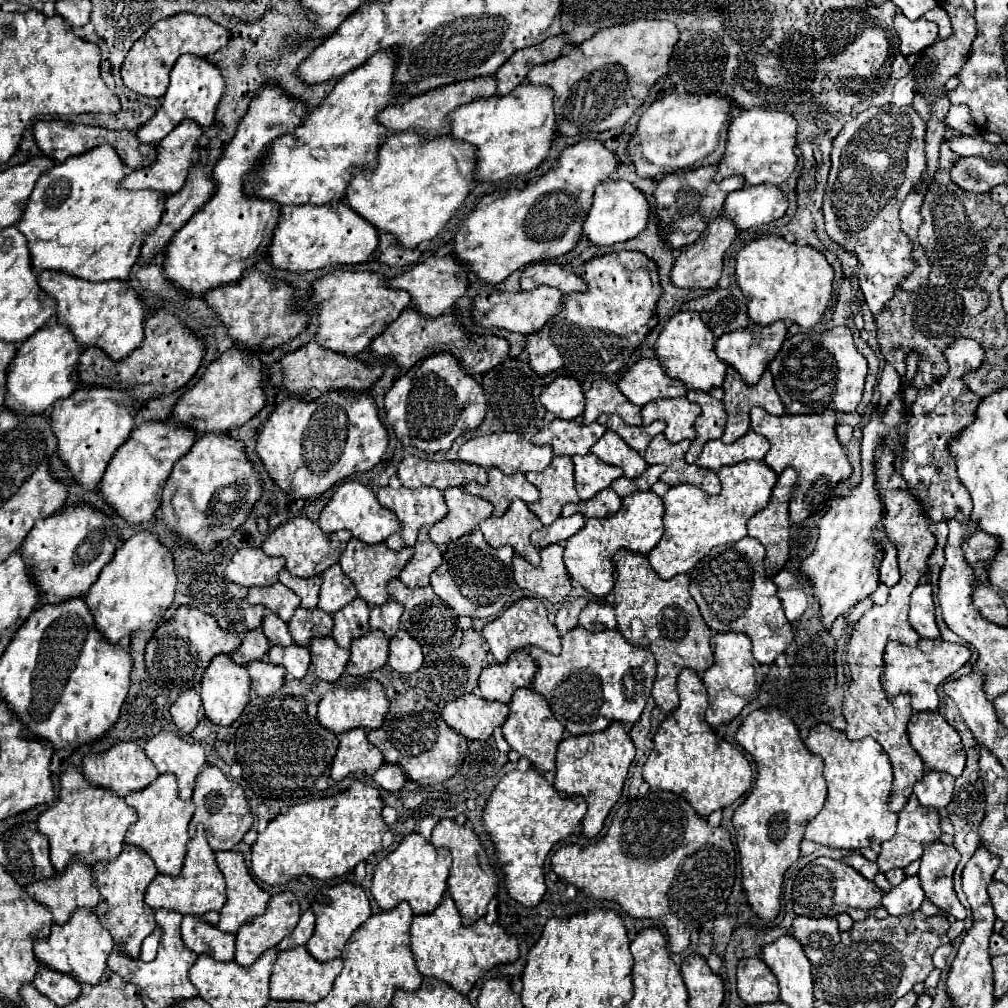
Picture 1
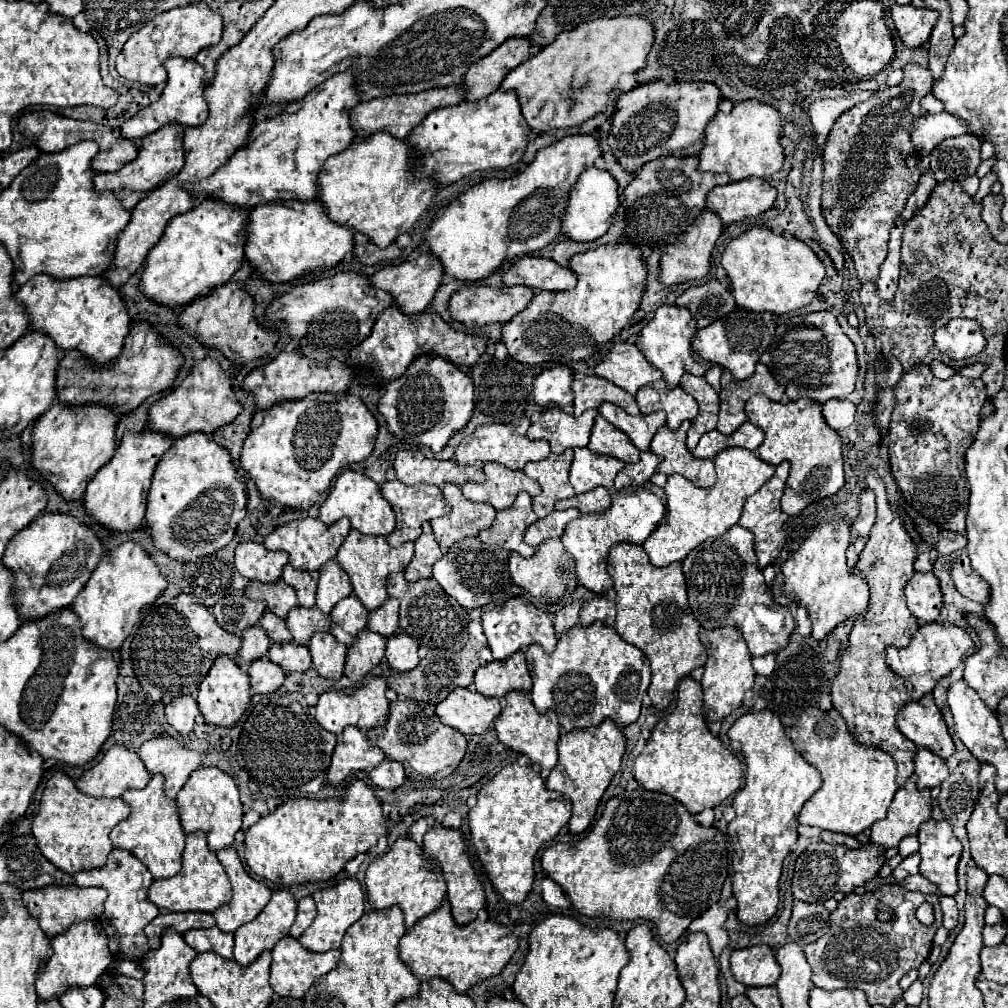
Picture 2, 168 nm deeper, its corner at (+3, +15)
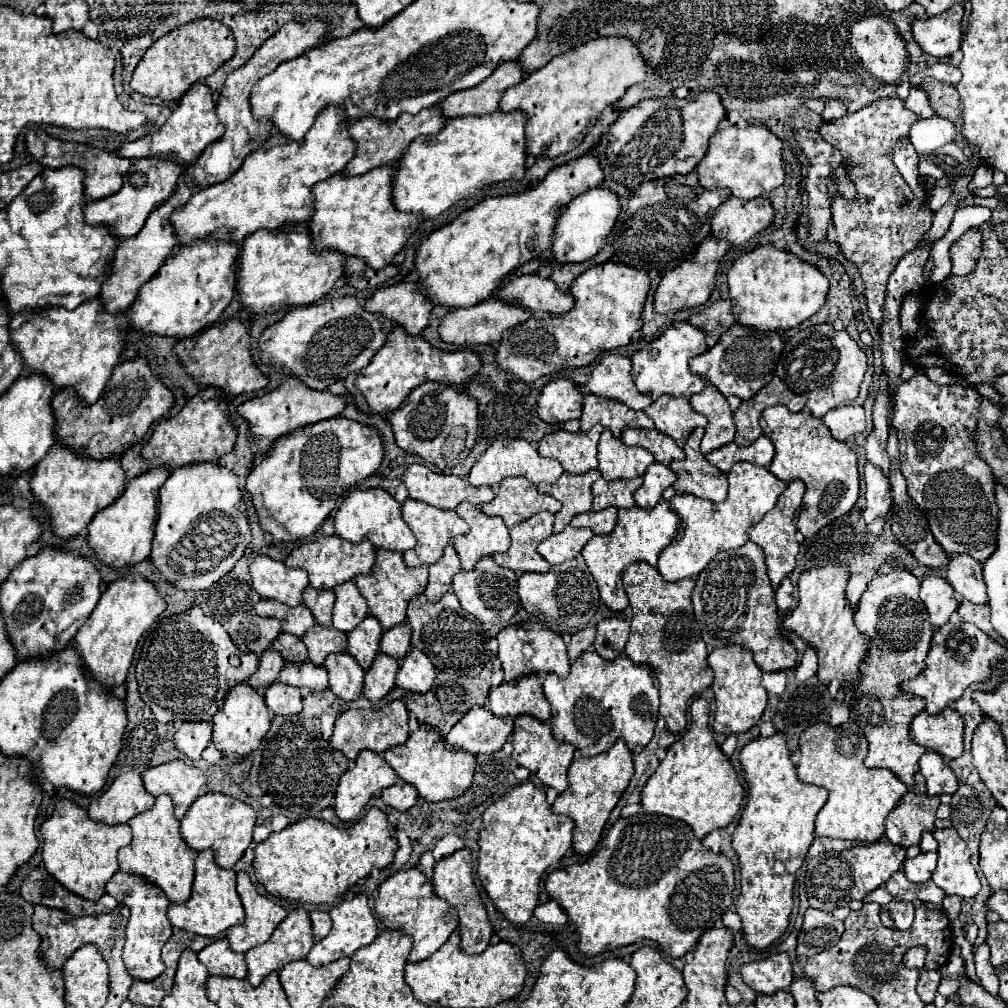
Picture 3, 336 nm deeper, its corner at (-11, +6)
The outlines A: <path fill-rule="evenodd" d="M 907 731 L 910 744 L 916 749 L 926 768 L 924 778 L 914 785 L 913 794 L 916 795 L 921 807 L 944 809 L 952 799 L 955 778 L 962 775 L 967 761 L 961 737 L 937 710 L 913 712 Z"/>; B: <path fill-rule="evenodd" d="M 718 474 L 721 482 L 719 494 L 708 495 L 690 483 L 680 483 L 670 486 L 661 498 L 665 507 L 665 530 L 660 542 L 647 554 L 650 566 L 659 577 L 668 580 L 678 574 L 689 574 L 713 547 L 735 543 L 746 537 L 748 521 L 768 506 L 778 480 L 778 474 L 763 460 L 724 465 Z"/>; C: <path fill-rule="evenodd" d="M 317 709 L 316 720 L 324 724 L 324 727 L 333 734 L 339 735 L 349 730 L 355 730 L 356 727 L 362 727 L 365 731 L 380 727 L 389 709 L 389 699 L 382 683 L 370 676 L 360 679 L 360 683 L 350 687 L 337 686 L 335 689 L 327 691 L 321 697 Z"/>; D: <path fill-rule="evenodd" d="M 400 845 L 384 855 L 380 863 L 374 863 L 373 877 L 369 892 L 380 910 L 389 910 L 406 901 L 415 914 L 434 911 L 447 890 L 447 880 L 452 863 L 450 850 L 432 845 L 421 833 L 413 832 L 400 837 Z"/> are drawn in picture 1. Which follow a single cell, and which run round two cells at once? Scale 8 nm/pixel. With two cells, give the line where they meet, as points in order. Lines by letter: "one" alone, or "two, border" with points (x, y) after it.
A: two, border (926, 770), (947, 772), (955, 777)
B: one
C: one
D: one

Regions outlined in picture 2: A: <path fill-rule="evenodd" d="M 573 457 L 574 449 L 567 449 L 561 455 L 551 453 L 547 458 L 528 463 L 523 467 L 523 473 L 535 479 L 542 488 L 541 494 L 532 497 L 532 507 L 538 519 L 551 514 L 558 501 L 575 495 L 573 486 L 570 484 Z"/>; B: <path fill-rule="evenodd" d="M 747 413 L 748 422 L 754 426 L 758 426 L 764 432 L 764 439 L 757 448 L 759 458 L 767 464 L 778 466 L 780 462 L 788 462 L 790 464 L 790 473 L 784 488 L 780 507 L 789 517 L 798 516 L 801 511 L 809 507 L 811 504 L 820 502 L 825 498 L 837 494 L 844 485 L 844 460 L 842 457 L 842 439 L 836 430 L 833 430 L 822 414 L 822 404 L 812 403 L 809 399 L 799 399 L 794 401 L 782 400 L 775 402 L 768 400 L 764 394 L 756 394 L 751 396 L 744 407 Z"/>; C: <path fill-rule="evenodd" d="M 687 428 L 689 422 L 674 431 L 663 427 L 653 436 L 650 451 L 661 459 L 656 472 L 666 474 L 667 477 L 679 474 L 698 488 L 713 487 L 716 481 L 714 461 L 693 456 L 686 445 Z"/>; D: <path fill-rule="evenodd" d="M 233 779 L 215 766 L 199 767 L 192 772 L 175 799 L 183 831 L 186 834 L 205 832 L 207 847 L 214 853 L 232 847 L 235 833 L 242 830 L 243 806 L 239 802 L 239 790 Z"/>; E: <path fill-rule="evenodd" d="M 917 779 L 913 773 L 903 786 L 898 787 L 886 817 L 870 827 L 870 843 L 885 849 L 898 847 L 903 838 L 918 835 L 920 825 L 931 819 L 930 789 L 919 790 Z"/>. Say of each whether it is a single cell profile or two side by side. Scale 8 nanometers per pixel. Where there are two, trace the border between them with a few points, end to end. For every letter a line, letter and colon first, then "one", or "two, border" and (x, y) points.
A: one
B: one
C: one
D: one
E: one

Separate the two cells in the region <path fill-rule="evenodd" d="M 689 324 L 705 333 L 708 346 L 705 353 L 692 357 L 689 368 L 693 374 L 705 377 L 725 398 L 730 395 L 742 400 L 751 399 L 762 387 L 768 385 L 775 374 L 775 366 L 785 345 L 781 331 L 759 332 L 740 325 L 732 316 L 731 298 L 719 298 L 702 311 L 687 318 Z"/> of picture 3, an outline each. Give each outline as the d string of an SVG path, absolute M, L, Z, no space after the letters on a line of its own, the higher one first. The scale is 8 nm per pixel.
M719 298L710 305L705 306L702 311L687 318L689 324L705 333L708 348L718 343L722 335L736 322L732 316L731 298Z
M735 322L716 345L708 348L705 353L692 357L689 368L693 374L705 377L708 384L714 385L725 398L737 395L739 399L748 400L774 377L776 362L784 349L784 340L781 331L759 332Z

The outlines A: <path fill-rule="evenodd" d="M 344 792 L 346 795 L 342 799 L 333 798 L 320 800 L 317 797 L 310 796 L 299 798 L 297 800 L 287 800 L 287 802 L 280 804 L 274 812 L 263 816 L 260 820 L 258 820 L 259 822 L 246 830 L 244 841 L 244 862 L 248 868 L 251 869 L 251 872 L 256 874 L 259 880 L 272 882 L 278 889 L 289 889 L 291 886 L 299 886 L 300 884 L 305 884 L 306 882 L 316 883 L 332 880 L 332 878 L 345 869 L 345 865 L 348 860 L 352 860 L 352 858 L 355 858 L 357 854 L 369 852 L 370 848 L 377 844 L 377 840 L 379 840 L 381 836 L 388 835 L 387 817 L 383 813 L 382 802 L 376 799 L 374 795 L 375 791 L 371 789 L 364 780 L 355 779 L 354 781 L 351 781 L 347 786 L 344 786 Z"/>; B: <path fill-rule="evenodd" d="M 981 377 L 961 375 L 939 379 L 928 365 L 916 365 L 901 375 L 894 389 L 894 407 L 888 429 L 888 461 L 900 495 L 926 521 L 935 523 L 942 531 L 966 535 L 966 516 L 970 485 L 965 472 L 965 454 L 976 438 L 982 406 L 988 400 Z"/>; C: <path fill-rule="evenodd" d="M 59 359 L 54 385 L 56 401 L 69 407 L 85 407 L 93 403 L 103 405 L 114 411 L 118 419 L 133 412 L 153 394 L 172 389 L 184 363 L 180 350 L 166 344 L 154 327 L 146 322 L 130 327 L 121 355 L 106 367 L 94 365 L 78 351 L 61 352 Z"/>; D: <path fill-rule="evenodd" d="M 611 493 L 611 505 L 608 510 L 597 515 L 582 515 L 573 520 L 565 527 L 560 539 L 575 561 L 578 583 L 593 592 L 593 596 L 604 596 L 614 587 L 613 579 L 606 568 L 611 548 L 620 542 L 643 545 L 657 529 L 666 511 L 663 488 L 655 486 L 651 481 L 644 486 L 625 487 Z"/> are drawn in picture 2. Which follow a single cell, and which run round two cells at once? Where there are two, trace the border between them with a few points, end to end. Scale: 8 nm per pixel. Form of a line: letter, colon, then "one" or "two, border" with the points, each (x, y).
A: one
B: one
C: one
D: one

